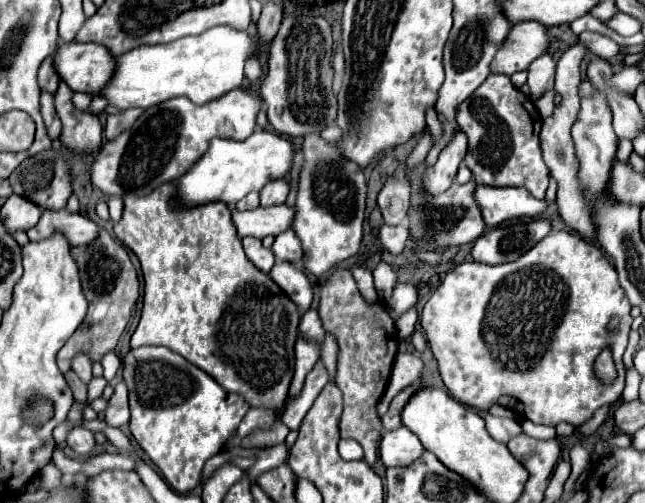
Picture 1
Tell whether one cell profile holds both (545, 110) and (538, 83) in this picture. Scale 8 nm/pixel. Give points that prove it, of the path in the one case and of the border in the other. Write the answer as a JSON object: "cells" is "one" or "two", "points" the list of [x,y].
{"cells":"two","points":[[534,100],[541,99],[546,93],[548,93],[548,89],[554,89]]}

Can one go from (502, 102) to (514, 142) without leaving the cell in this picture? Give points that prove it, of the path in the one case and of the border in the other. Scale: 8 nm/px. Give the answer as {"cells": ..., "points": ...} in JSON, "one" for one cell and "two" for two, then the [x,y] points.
{"cells":"one","points":[[514,132]]}

